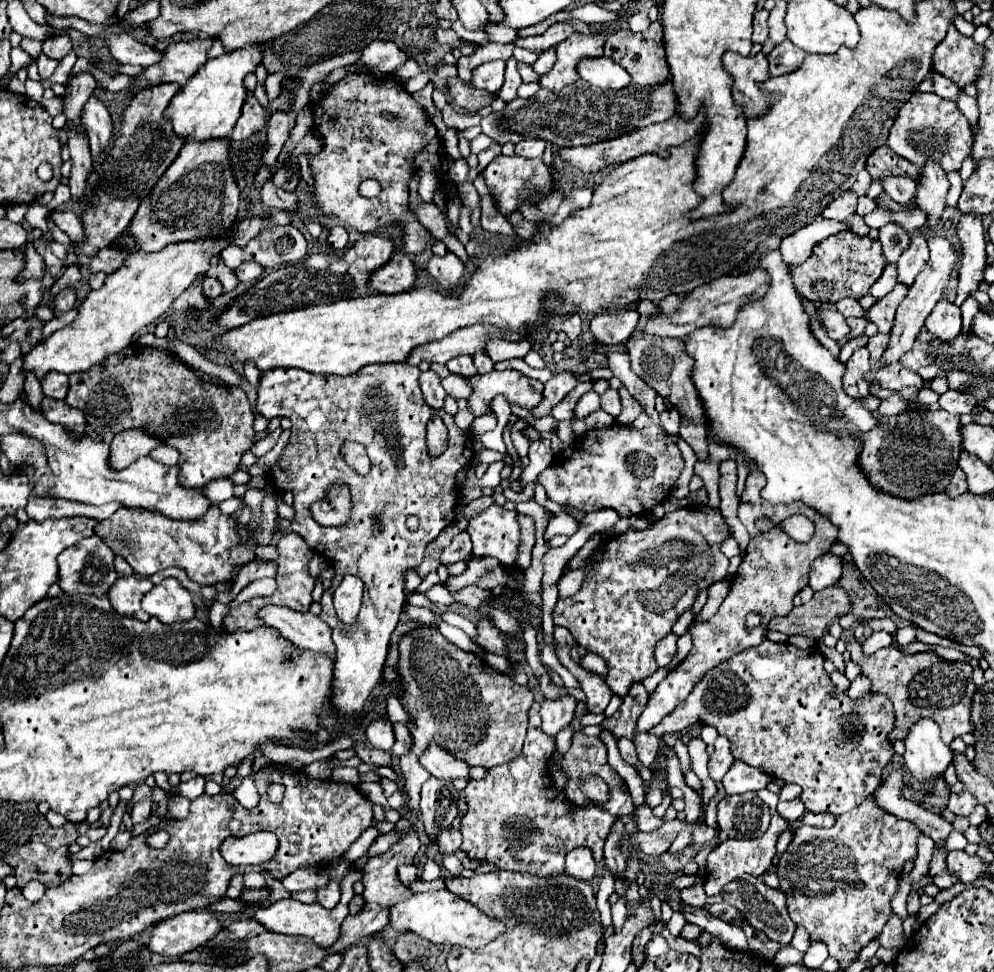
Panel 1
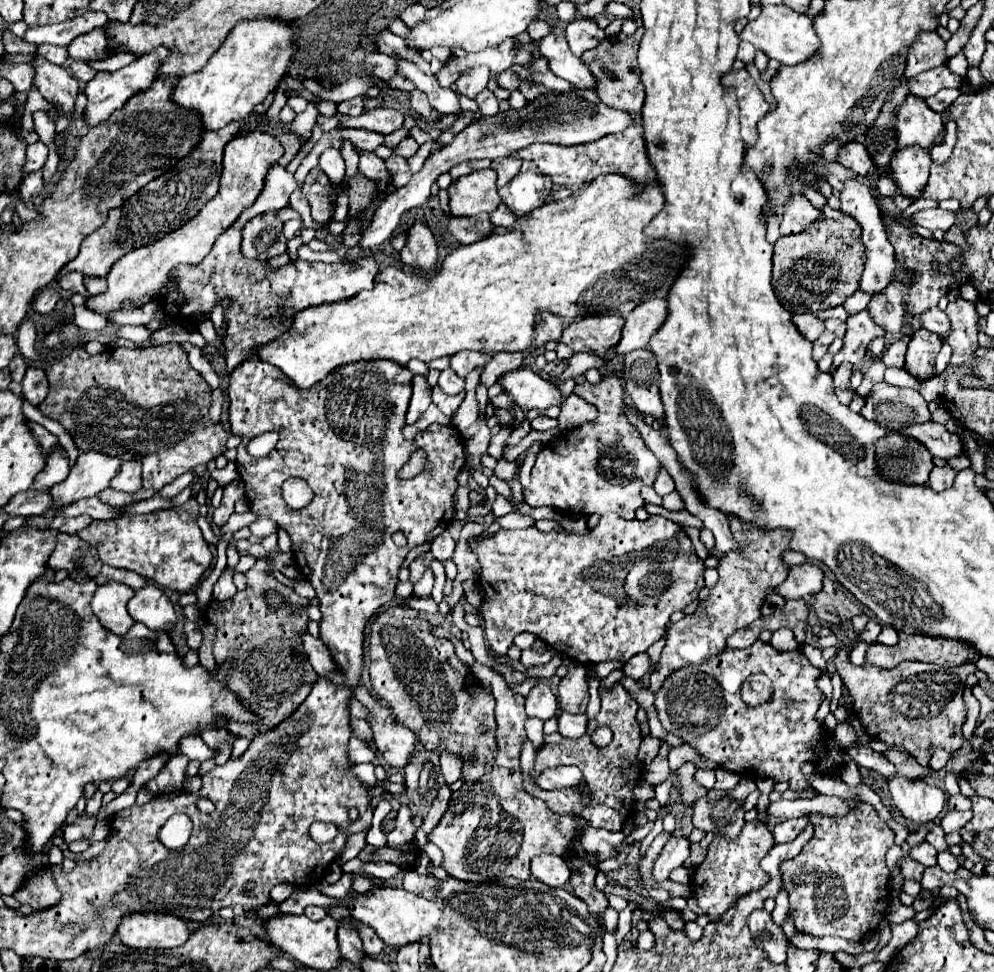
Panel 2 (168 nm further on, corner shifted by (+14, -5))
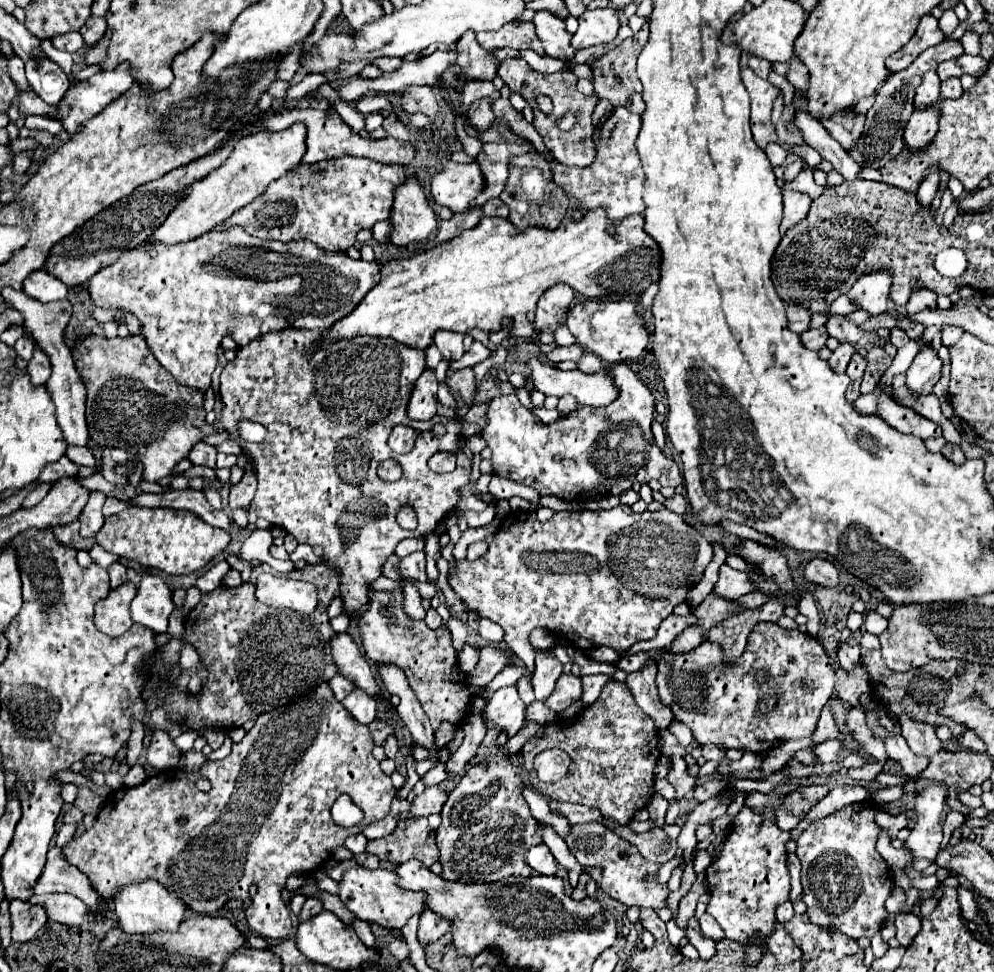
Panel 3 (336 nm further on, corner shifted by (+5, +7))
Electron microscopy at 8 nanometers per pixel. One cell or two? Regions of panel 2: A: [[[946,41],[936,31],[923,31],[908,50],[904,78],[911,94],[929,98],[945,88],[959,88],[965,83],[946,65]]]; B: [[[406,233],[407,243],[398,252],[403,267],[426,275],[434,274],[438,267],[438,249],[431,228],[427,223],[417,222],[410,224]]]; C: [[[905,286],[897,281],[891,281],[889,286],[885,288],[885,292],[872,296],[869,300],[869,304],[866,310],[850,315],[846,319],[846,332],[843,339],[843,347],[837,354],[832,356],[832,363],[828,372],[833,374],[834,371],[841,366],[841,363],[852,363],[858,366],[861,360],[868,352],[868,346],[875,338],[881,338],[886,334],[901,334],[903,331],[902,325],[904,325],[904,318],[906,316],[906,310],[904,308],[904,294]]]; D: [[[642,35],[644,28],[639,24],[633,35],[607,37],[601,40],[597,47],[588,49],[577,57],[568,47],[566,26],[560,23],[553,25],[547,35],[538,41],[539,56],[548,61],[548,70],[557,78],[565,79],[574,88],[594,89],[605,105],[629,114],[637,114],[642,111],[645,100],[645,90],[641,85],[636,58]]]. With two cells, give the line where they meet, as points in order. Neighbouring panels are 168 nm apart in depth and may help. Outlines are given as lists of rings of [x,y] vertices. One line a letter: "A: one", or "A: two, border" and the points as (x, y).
A: two, border (945, 64), (924, 70), (905, 80)
B: one
C: two, border (866, 310), (875, 322), (886, 333)
D: two, border (580, 57), (580, 60), (595, 77), (594, 88)

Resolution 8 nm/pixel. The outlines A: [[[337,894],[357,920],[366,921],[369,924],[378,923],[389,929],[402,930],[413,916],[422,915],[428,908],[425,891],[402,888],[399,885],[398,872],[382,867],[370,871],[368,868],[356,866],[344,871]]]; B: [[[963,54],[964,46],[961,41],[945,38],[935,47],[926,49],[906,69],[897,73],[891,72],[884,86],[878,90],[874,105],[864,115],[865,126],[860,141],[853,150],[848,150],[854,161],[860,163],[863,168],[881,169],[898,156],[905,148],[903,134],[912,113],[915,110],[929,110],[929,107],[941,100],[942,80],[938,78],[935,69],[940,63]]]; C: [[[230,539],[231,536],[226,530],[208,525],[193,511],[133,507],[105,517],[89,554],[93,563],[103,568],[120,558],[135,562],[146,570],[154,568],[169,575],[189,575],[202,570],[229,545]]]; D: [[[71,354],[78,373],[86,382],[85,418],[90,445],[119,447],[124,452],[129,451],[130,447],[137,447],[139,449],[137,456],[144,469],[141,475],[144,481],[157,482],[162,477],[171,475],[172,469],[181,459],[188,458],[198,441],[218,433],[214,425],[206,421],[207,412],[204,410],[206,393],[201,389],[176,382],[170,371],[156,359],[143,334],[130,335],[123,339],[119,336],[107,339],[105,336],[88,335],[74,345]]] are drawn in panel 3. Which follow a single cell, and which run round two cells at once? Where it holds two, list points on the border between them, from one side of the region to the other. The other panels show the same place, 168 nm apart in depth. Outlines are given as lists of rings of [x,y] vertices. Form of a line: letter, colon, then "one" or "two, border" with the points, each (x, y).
A: one
B: two, border (934, 70), (928, 70), (921, 77), (921, 82), (914, 91), (913, 106), (915, 109)
C: two, border (95, 544), (114, 552), (119, 557)
D: one

